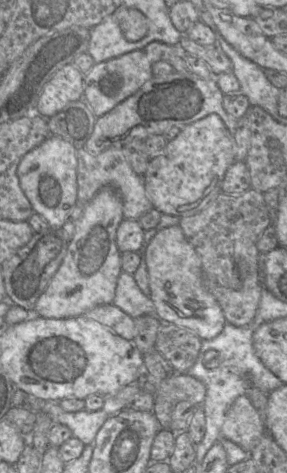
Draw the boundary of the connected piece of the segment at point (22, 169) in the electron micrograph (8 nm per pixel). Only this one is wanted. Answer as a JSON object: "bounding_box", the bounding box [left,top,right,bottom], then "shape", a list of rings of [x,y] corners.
{"bounding_box":[17,135,77,228],"shape":[[[49,135],[41,144],[27,152],[21,159],[17,176],[19,184],[35,213],[41,215],[53,228],[61,228],[77,203],[77,148],[60,136]]]}

